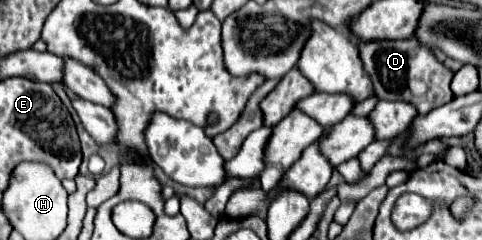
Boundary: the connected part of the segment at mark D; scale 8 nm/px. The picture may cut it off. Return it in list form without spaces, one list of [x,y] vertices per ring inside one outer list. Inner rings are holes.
[[[414,37],[412,39],[398,39],[398,41],[390,41],[390,39],[360,41],[360,39],[356,39],[356,43],[360,49],[360,59],[364,63],[364,71],[368,73],[372,87],[374,87],[374,95],[378,99],[406,101],[406,103],[416,105],[420,115],[428,115],[432,109],[446,105],[454,97],[452,89],[450,89],[450,81],[454,77],[454,71],[448,69],[444,63],[440,63],[428,47],[420,45],[418,39],[414,39]],[[408,79],[422,79],[428,85],[428,91],[420,97],[412,95],[408,89]]]

